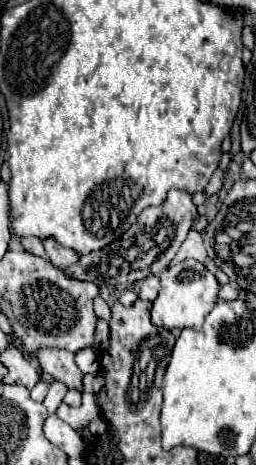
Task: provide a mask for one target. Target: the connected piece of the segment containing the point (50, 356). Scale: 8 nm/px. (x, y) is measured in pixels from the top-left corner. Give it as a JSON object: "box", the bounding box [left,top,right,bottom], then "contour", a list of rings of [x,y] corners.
{"box":[38,348,84,392],"contour":[[[44,348],[38,352],[38,362],[42,372],[48,372],[54,380],[66,384],[70,390],[82,392],[84,374],[74,362],[74,354],[56,348]]]}

